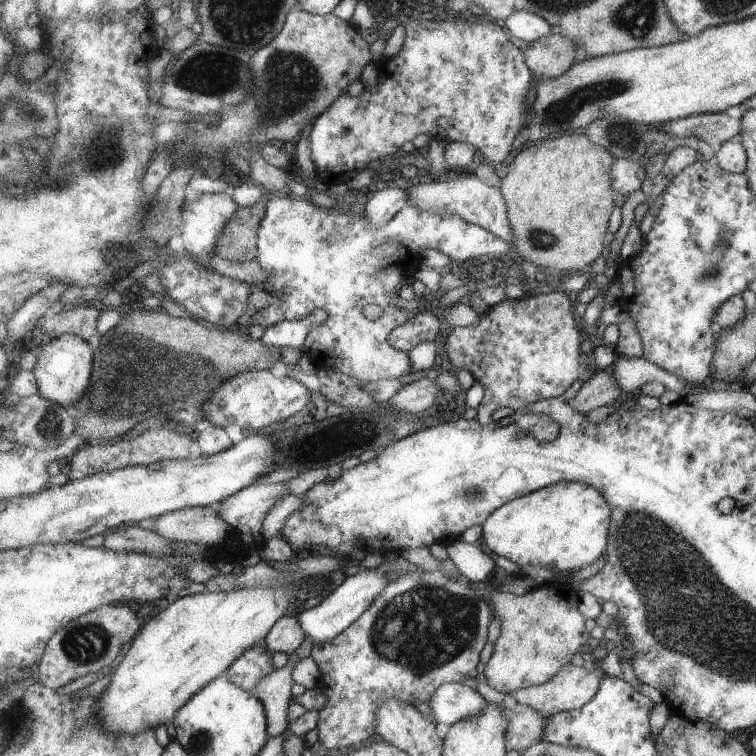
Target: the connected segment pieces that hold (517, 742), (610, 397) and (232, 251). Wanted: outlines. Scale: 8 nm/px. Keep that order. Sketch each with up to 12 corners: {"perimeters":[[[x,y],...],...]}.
{"perimeters":[[[519,702],[506,709],[507,750],[543,739],[547,716]],[[608,368],[585,381],[566,403],[581,414],[615,404],[621,396]],[[272,195],[240,207],[219,238],[217,256],[257,259],[259,226]]]}

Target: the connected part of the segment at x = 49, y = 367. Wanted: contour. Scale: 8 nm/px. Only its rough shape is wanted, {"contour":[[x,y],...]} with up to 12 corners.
{"contour":[[79,336],[43,341],[41,396],[70,408],[91,388],[96,351]]}

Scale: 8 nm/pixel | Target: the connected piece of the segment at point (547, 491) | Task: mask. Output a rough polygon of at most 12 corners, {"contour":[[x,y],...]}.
{"contour":[[559,482],[482,524],[518,566],[573,574],[607,554],[613,507]]}

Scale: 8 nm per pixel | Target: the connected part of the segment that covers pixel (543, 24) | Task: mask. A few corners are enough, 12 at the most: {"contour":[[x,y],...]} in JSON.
{"contour":[[517,11],[502,22],[529,44],[555,31],[543,16]]}

